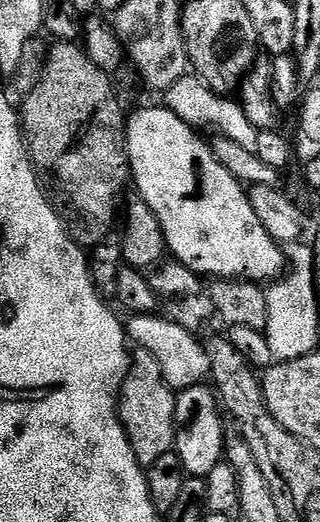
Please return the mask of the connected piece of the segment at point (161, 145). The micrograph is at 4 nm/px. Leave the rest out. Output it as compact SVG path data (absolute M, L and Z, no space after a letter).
M165 105L158 107L146 107L143 111L138 111L135 115L129 116L126 125L126 148L128 149L128 157L130 158L130 174L132 183L137 194L142 196L144 201L148 201L148 205L152 205L152 213L156 213L156 217L160 217L160 229L164 229L164 237L169 254L173 256L177 262L184 264L188 269L192 269L197 275L203 277L213 277L215 280L220 279L244 279L247 281L273 281L285 272L288 264L283 248L275 239L270 239L268 233L264 229L264 225L260 225L260 220L256 217L256 212L250 204L250 197L247 188L239 183L236 177L232 177L232 173L228 173L228 169L224 169L224 165L220 165L220 161L214 156L213 146L209 142L205 143L201 139L199 132L195 128L190 127L184 121L180 121L180 117L176 117L176 113L172 113Z

